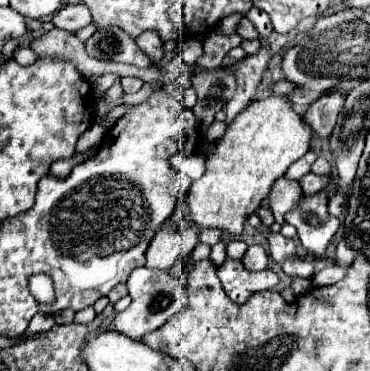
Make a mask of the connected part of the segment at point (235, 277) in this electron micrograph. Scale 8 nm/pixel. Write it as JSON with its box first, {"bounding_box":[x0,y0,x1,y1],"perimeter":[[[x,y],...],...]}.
{"bounding_box":[218,259,278,303],"perimeter":[[[226,259],[218,267],[218,277],[222,281],[226,295],[234,303],[244,303],[246,297],[250,297],[252,293],[272,289],[278,283],[278,277],[270,269],[254,273],[248,271],[240,259]]]}

